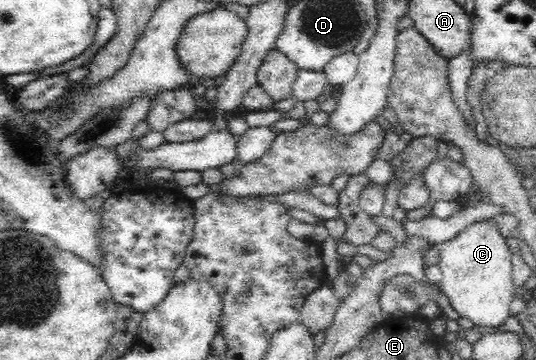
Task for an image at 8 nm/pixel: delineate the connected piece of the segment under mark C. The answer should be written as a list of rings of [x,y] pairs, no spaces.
[[[489,221],[473,224],[441,247],[442,280],[439,283],[451,308],[474,326],[499,327],[511,314],[509,304],[515,298],[510,247],[498,228]]]

